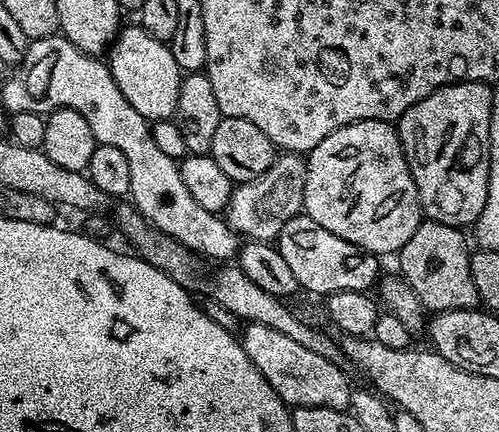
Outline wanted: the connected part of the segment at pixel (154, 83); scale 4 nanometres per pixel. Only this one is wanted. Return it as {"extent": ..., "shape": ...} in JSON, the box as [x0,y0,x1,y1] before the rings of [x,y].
{"extent":[110,25,182,121],"shape":[[[139,25],[125,26],[110,48],[112,76],[122,89],[122,97],[149,121],[171,120],[176,114],[182,78],[180,66],[174,61],[171,46],[156,40]]]}

